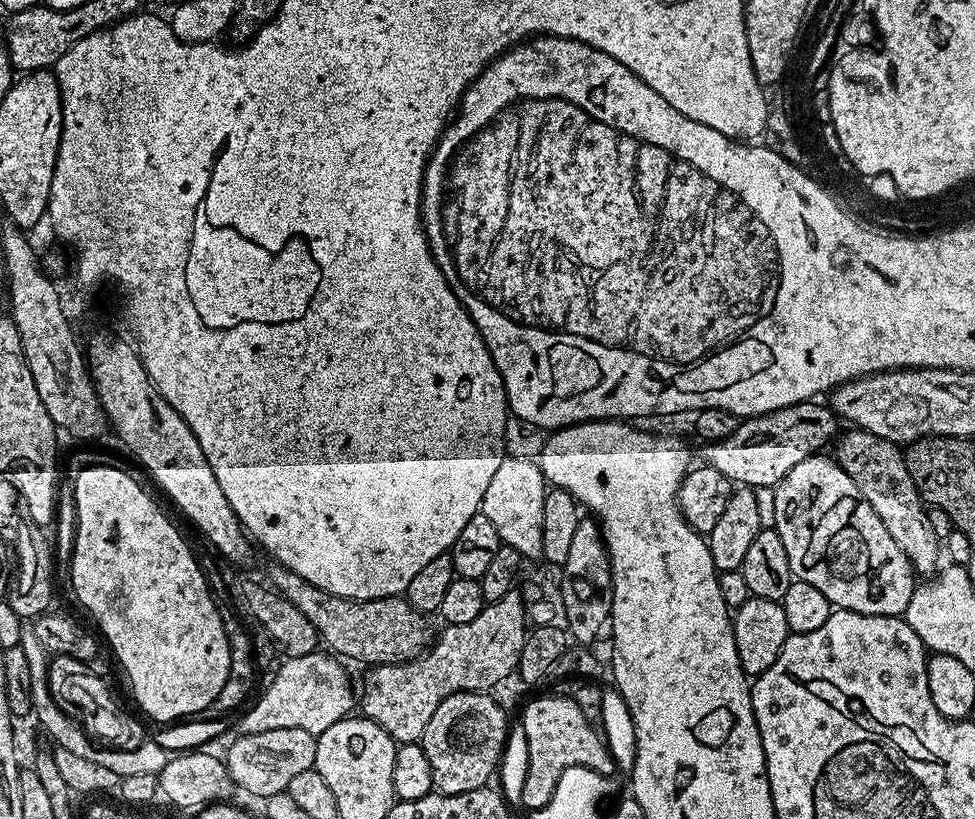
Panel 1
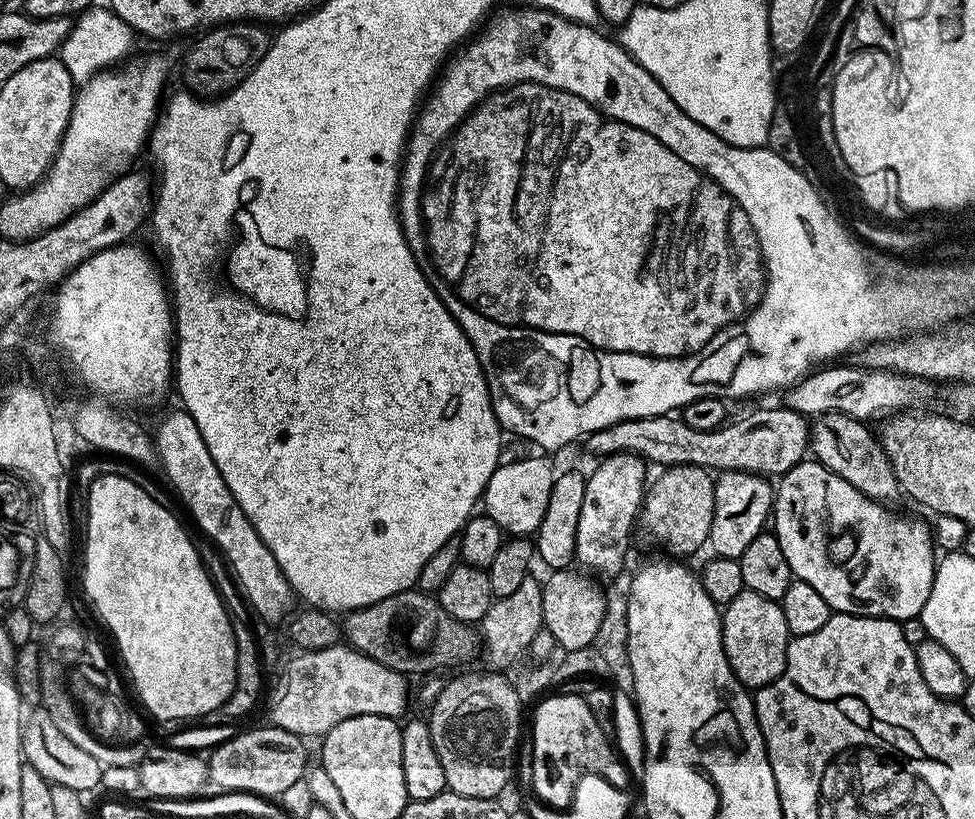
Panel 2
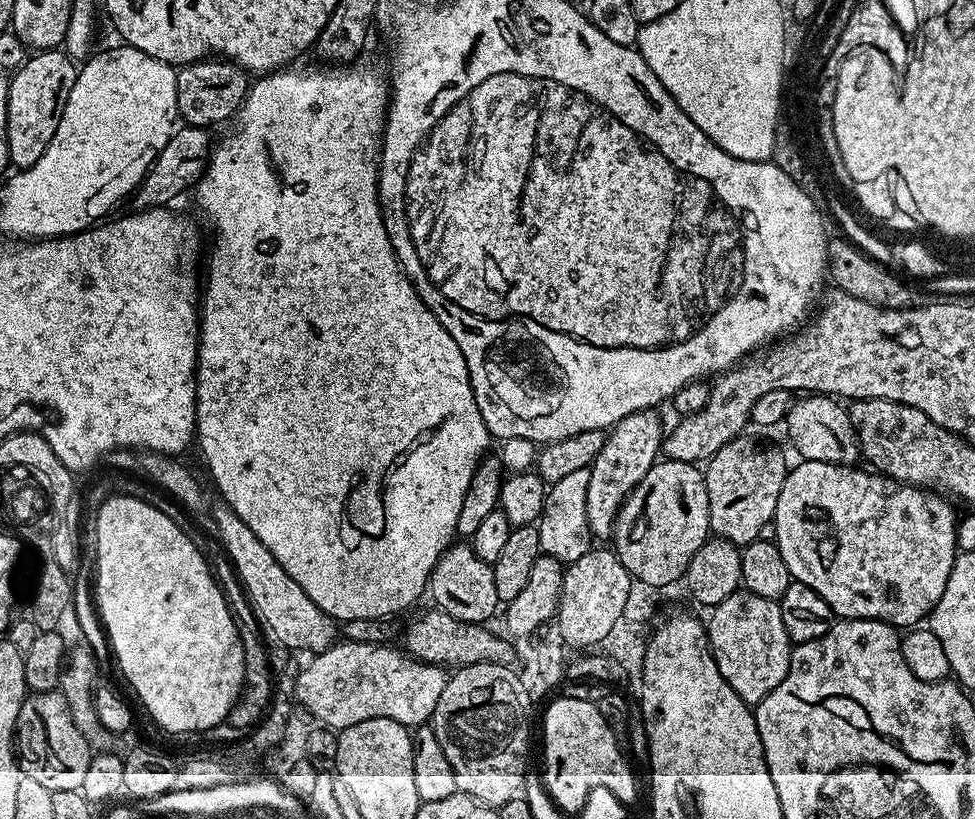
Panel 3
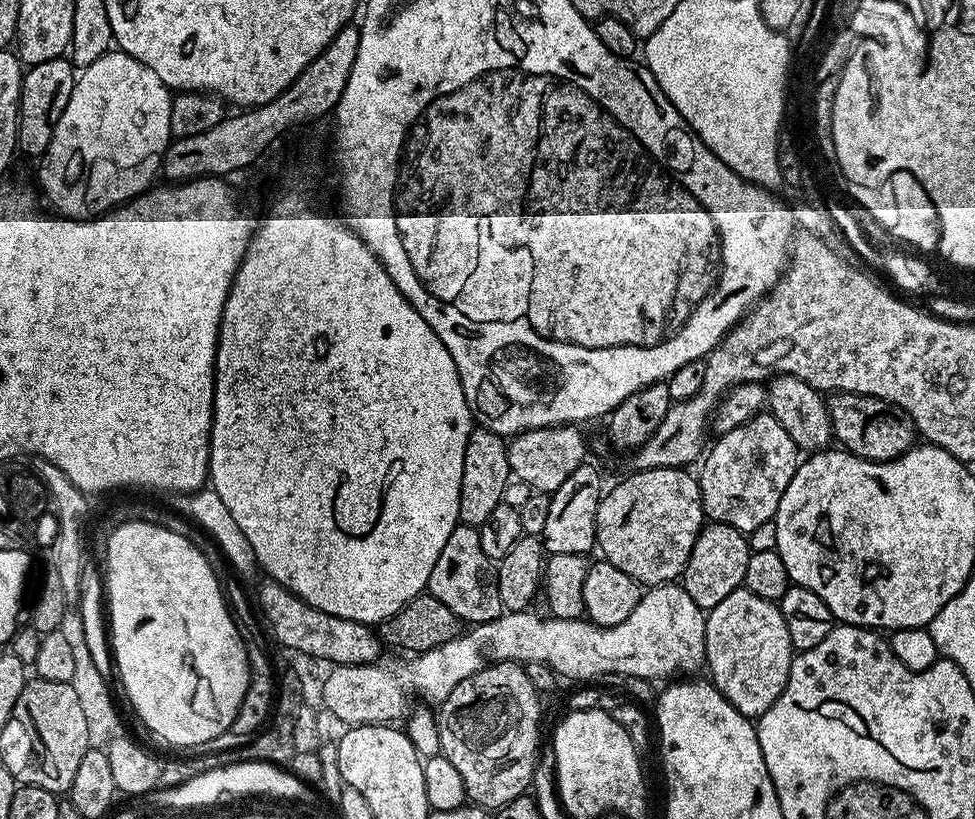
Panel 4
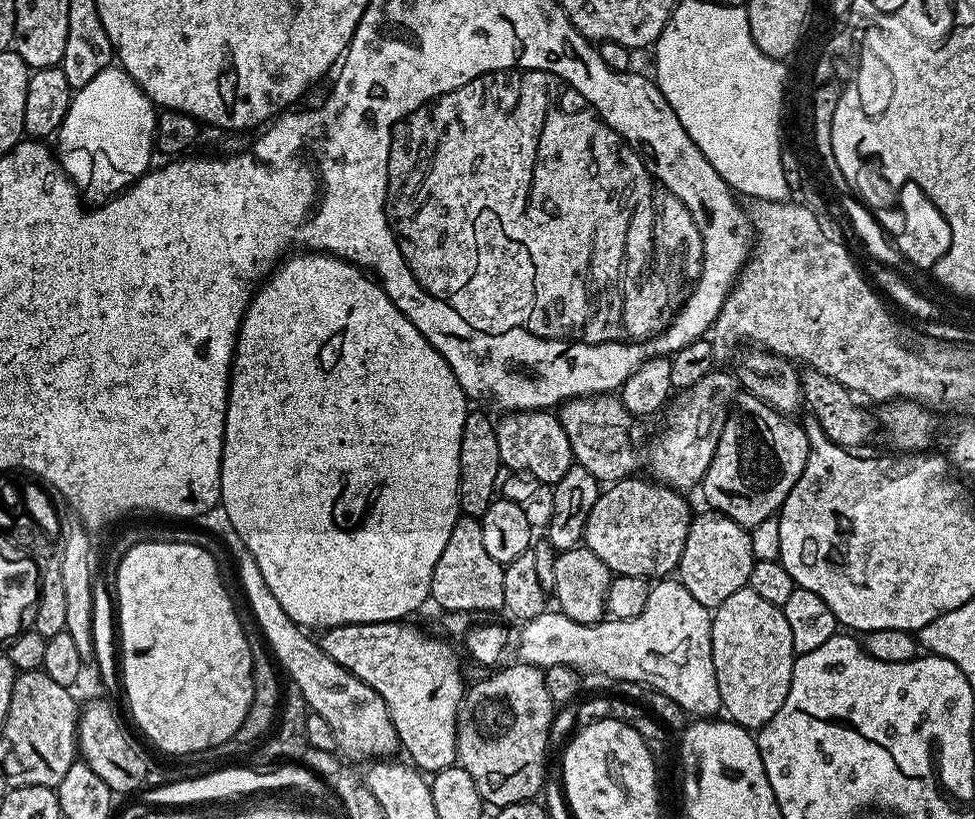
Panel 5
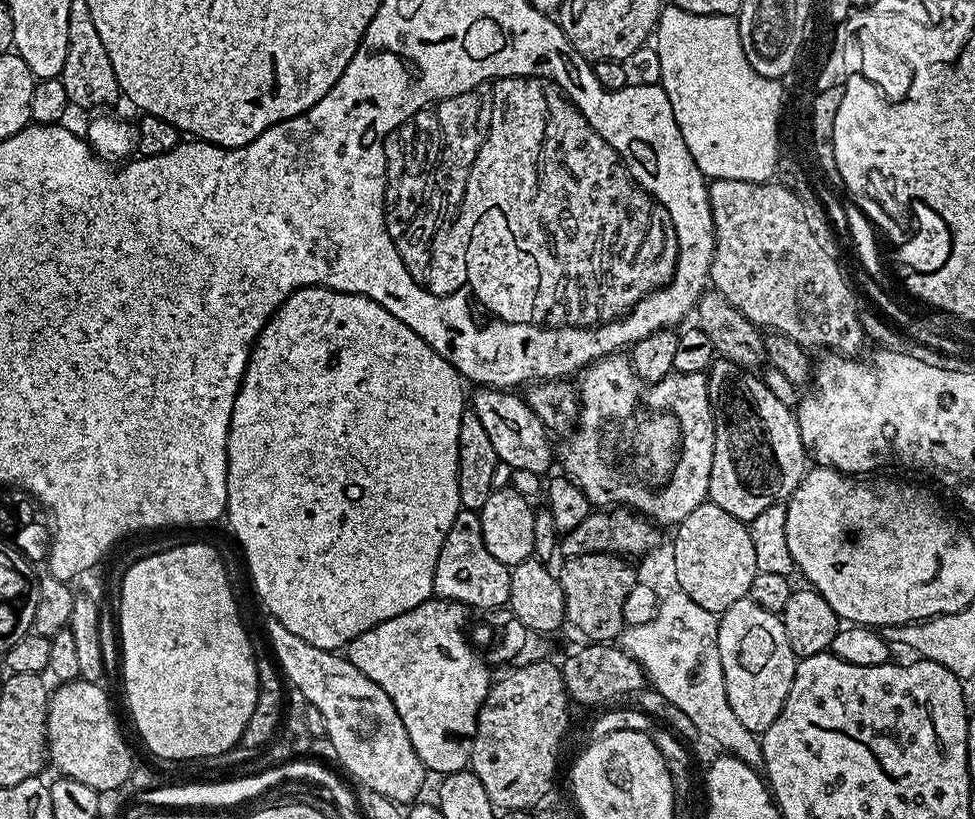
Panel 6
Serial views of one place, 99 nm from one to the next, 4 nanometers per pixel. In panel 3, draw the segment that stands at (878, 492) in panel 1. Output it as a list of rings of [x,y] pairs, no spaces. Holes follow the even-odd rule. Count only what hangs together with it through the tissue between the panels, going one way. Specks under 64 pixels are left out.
[[[823,394],[801,395],[793,399],[792,407],[788,409],[787,424],[788,436],[801,461],[852,466],[861,459],[860,443],[856,441],[856,431],[848,417],[848,409],[839,399]]]

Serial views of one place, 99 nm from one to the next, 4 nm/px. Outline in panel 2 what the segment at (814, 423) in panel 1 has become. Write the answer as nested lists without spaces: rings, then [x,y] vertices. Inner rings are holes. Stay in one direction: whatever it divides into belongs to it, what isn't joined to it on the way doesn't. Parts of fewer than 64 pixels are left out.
[[[777,406],[760,408],[733,424],[728,422],[713,432],[703,432],[694,430],[694,426],[686,426],[683,418],[672,414],[647,416],[623,420],[593,432],[587,437],[587,444],[596,458],[613,456],[616,452],[632,452],[659,466],[693,464],[717,473],[753,472],[755,476],[779,478],[805,459],[810,448],[810,420],[794,410]]]

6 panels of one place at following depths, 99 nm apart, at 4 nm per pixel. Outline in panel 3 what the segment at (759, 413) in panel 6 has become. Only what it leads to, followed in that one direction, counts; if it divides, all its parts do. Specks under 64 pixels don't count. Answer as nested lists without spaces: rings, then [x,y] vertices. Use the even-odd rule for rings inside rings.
[[[741,434],[726,446],[722,446],[722,450],[714,453],[703,469],[708,491],[708,519],[711,531],[719,539],[729,540],[737,546],[748,544],[751,540],[758,540],[759,527],[774,519],[778,506],[778,494],[790,471],[790,464],[784,461],[782,453],[775,452],[772,448],[759,448],[754,441],[747,440],[746,437],[747,435]]]

